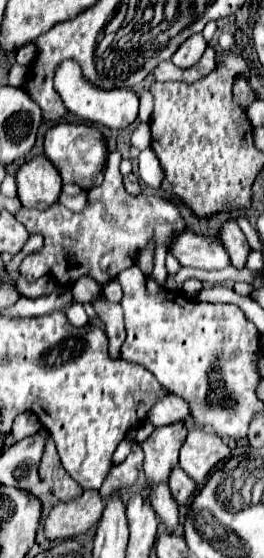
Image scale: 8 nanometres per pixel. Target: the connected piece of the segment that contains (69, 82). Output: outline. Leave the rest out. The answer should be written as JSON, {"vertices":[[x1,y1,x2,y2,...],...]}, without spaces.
{"vertices":[[63,61,55,73,55,89,59,91,65,107,87,121,105,125,109,129,125,129,129,125,133,125,137,121,137,113,139,113,139,97,135,95,135,91,131,89,111,89,111,91,103,91,91,83,87,83,81,75,81,69,75,61]]}

